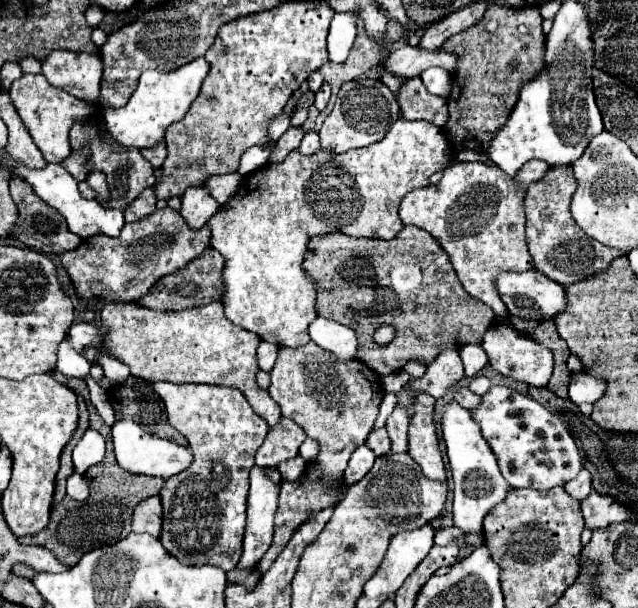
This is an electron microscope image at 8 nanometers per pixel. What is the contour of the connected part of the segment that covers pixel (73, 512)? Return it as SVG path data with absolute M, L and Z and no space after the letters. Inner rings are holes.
M54 371L52 377L60 383L64 383L66 387L70 387L76 395L86 399L88 411L90 411L90 429L98 431L100 435L104 435L106 439L106 457L90 467L96 471L88 471L84 475L84 481L90 487L90 497L84 501L76 501L72 497L64 497L62 503L58 503L52 509L52 519L48 523L48 527L42 533L36 535L28 535L28 537L20 537L18 541L24 545L42 545L46 549L50 549L62 563L66 565L76 565L82 555L86 555L88 551L94 551L102 545L114 545L116 541L124 539L130 533L130 517L132 517L132 509L146 497L158 495L164 479L162 477L146 477L146 475L132 475L128 471L122 471L118 463L114 463L114 451L112 451L112 437L110 437L110 427L100 419L100 415L96 413L96 409L90 405L88 401L88 387L84 379L72 379L72 377L64 377L62 373Z

